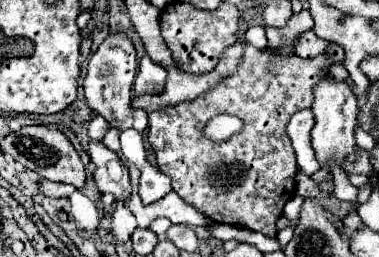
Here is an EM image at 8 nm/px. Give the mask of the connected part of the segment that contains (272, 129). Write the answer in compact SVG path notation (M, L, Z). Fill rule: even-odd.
M246 45L244 63L236 75L218 83L208 95L194 99L192 103L180 103L180 107L168 107L168 111L152 111L148 113L148 141L156 153L156 165L162 173L172 179L172 189L190 205L204 211L212 221L228 223L236 227L246 227L268 237L276 235L276 219L282 215L286 201L294 197L294 175L296 175L296 157L286 135L288 119L300 111L310 109L314 103L314 87L320 83L324 67L328 67L328 55L322 53L312 59L292 57L288 63L280 63L274 67L272 73L266 71L268 67L268 51L260 51L252 45ZM220 113L236 115L244 121L244 131L236 135L236 139L214 143L202 135L204 123Z

